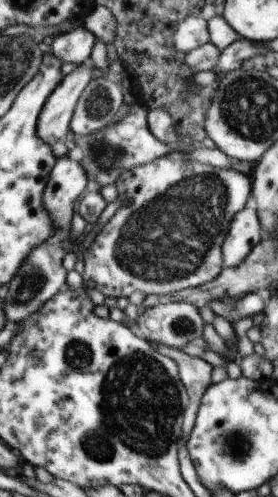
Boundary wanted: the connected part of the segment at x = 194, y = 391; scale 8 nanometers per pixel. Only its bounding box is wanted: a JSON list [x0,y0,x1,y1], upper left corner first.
[154,345,214,439]

